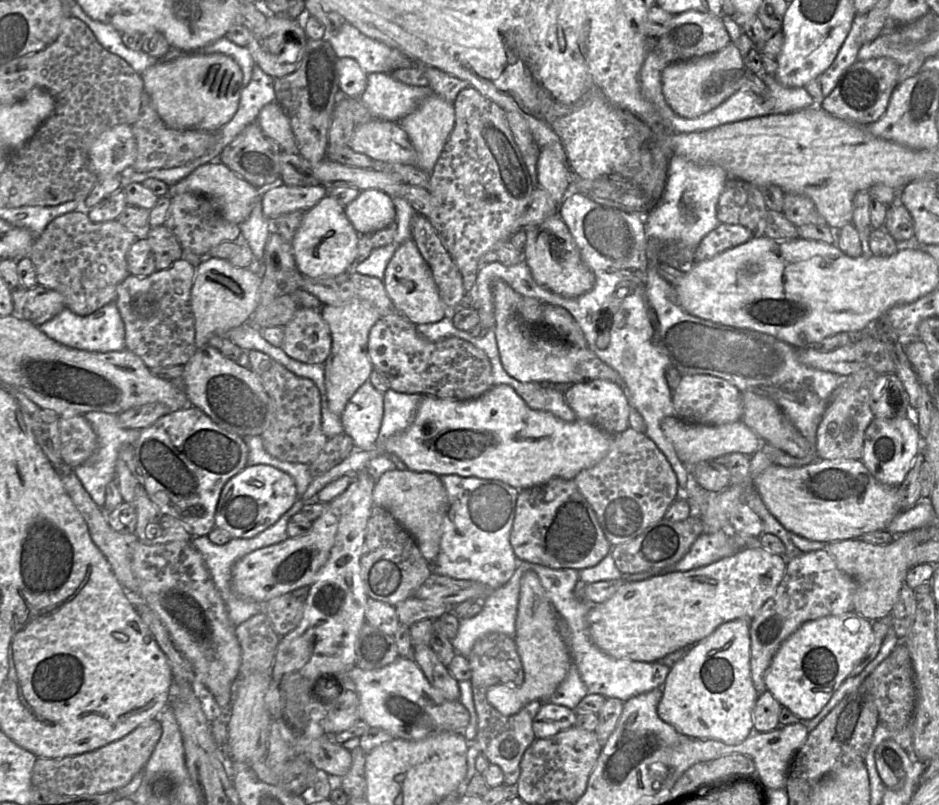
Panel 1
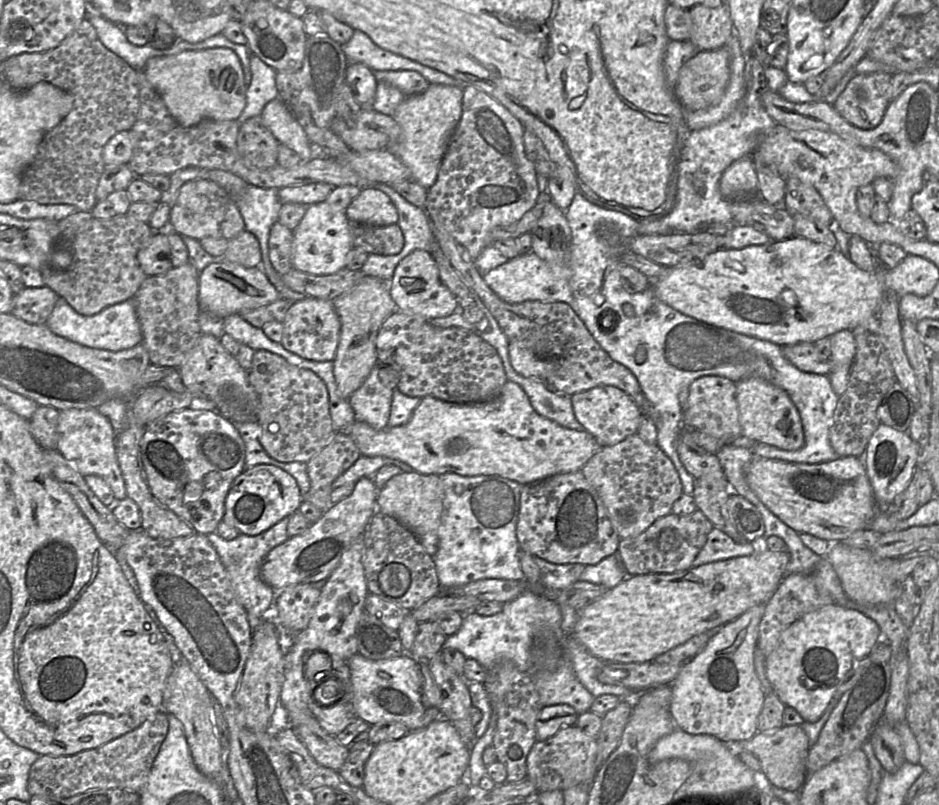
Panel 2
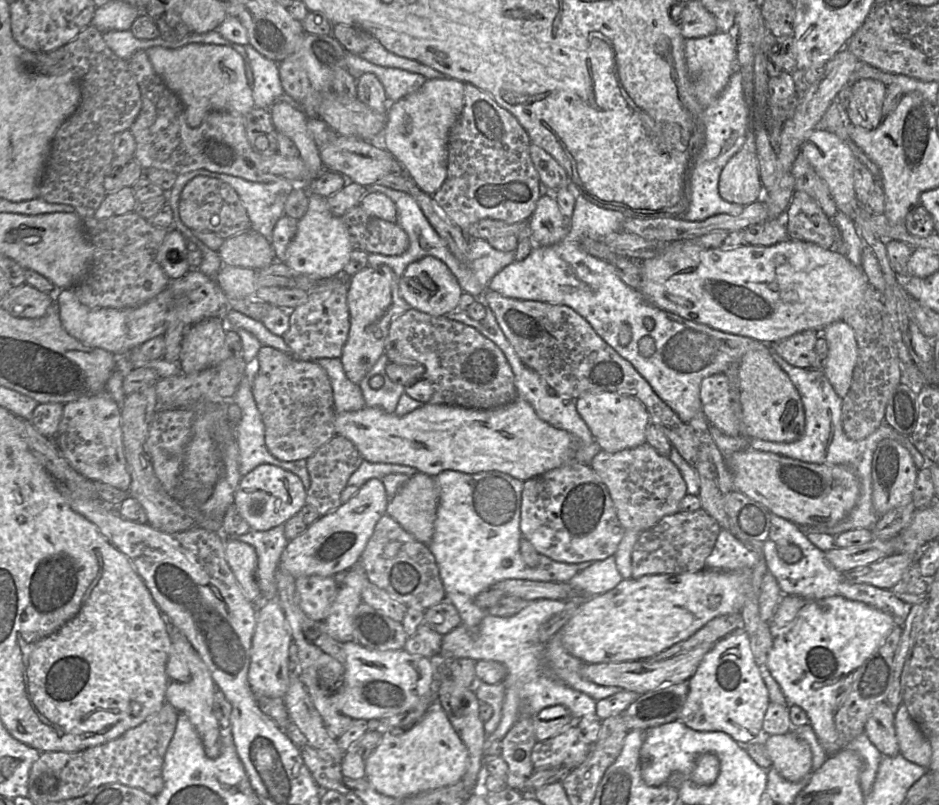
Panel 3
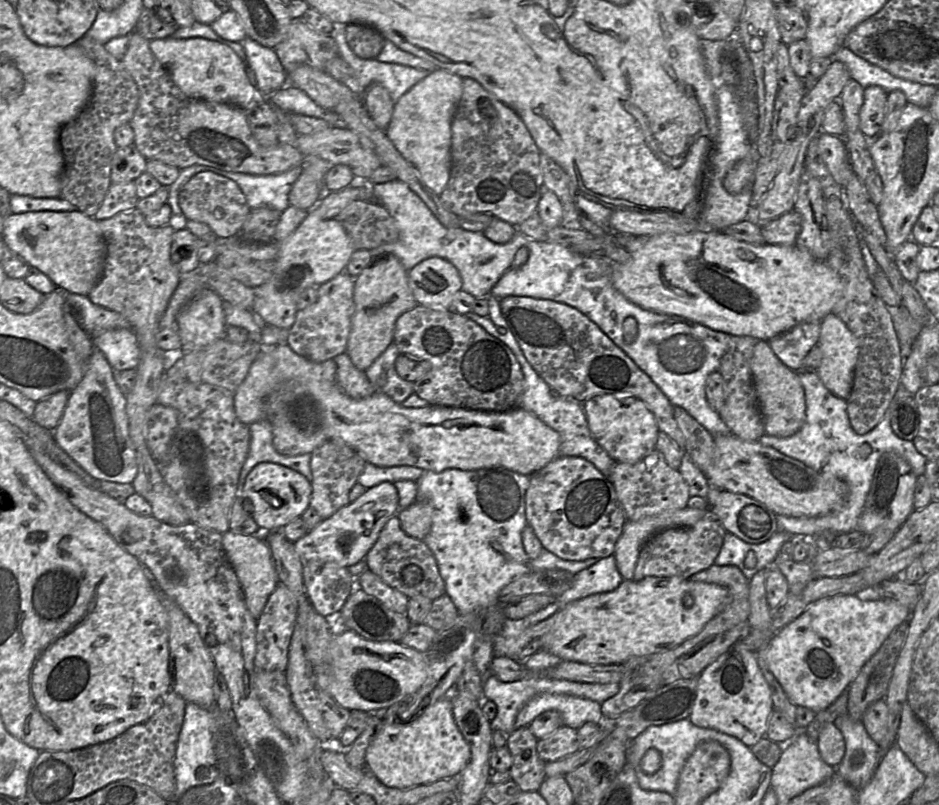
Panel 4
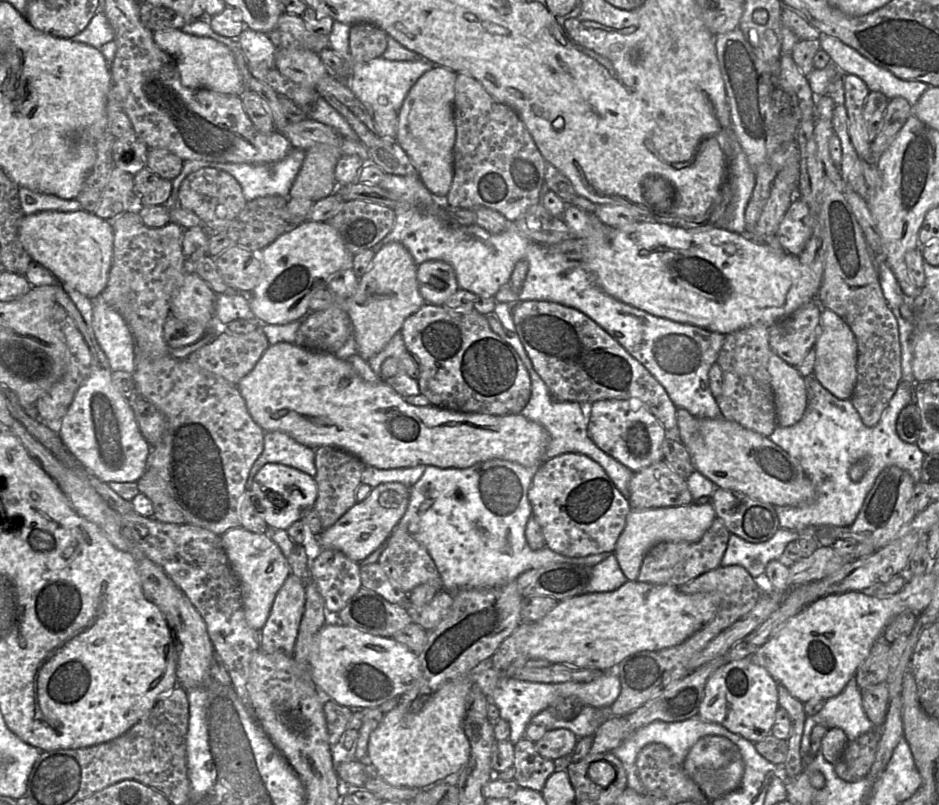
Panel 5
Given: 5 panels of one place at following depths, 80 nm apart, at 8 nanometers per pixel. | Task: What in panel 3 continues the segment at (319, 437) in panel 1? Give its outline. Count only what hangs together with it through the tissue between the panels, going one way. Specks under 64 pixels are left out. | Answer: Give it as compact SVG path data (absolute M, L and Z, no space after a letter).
M262 346L254 363L252 394L265 427L265 445L281 461L308 459L336 435L331 382L315 361L302 361L269 346Z

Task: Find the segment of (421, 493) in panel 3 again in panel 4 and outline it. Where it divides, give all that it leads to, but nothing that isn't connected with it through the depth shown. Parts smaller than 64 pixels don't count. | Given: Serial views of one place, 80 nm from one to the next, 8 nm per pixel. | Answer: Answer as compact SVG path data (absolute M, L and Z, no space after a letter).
M418 498L408 507L400 509L396 516L407 535L423 540L431 529L433 507L429 501Z

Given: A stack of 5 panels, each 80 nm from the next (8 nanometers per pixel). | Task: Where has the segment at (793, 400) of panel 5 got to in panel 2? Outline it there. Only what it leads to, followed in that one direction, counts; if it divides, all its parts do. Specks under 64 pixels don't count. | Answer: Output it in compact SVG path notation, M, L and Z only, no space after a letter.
M748 378L736 383L736 400L742 435L782 450L794 451L804 443L804 433L798 409L781 388L759 378Z

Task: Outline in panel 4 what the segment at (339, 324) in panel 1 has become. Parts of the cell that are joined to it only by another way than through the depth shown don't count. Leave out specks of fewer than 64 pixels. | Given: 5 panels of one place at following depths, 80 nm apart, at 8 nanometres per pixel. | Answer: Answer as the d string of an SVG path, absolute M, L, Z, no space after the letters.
M393 254L372 257L371 263L354 278L353 303L345 353L358 370L365 371L393 342L398 317L418 305L408 285L408 270L399 258Z

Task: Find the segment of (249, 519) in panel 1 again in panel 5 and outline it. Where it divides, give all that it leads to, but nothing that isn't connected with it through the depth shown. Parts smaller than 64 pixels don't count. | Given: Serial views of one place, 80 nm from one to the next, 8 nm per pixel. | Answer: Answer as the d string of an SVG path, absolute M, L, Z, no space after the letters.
M279 463L263 465L254 477L251 491L257 511L268 527L282 530L287 530L294 522L301 520L309 510L314 509L317 498L317 484L314 477Z

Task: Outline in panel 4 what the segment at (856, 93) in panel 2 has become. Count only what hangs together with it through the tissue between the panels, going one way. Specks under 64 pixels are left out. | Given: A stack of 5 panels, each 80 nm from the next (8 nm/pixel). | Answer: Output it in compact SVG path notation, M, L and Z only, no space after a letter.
M880 86L864 88L864 101L860 109L860 129L870 139L881 131L888 93Z

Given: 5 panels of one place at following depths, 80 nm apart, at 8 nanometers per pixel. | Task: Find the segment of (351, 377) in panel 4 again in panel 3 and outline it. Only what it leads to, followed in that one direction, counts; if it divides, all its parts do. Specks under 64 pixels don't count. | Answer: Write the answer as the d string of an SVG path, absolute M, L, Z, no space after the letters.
M326 358L314 361L326 371L329 377L336 413L358 411L365 407L359 384L355 384L347 378L340 358Z

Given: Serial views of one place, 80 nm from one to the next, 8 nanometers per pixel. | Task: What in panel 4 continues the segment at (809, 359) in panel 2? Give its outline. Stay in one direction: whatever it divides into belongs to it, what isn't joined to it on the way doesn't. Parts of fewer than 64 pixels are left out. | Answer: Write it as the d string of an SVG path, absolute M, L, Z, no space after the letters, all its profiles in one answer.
M803 322L768 341L776 357L789 369L801 371L803 360L819 341L820 322Z

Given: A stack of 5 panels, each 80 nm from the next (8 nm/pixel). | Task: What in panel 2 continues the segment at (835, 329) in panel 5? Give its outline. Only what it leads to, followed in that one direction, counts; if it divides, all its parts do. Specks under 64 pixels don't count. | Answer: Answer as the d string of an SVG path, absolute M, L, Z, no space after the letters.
M843 329L830 337L831 354L828 374L833 391L841 396L848 385L850 370L856 355L856 340L852 330Z

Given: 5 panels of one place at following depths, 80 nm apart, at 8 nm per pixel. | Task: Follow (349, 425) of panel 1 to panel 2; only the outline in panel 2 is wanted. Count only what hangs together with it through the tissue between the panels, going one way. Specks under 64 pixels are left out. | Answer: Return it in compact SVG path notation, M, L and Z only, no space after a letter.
M377 362L363 384L348 399L355 421L365 422L377 430L387 427L394 392L381 383L381 366Z

